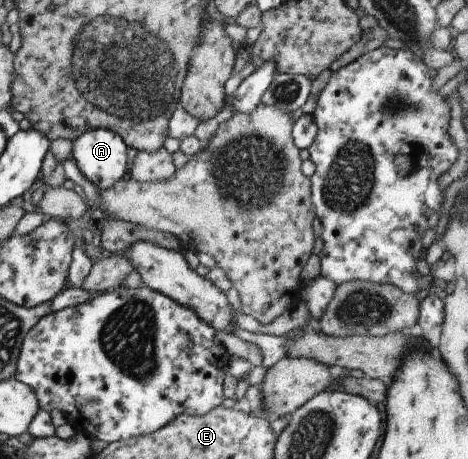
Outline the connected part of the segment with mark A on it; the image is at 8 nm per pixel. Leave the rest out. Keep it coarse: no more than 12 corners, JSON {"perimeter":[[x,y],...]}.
{"perimeter":[[111,130],[73,138],[72,158],[101,190],[127,169],[127,146]]}

